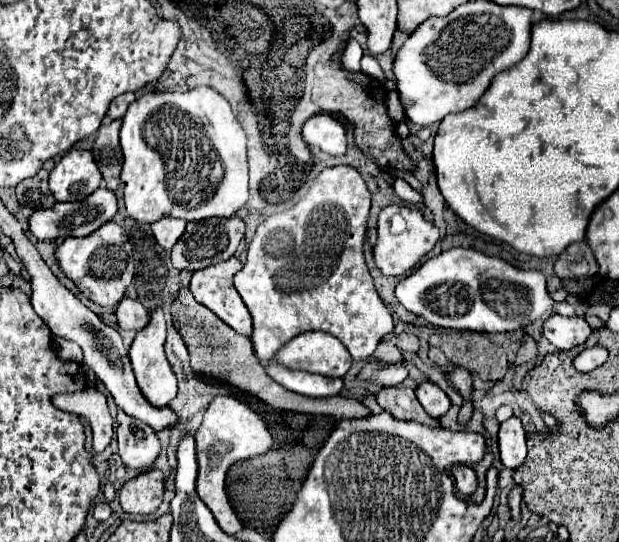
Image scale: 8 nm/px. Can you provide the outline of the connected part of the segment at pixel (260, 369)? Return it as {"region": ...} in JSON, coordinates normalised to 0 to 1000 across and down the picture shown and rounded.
{"region":[[[294,533],[288,552],[278,563],[278,592],[281,603],[288,603],[288,614],[297,622],[297,633],[307,648],[307,673],[317,688],[368,703],[378,714],[388,714],[391,721],[401,721],[414,732],[420,732],[426,744],[433,744],[443,755],[462,755],[462,758],[481,758],[481,762],[507,762],[507,766],[543,766],[543,773],[578,773],[601,766],[601,758],[582,740],[565,736],[553,729],[527,732],[527,736],[501,736],[494,729],[475,729],[472,721],[462,721],[443,707],[426,673],[410,655],[410,637],[404,633],[404,622],[384,618],[375,603],[368,603],[362,592],[355,592],[339,570],[323,563],[304,533]]]}

